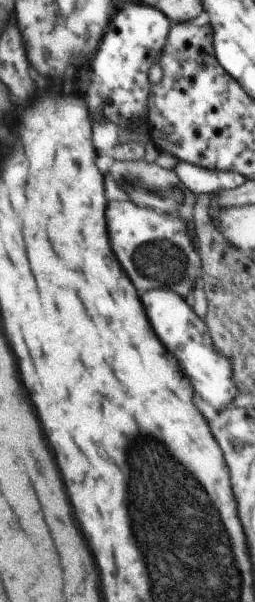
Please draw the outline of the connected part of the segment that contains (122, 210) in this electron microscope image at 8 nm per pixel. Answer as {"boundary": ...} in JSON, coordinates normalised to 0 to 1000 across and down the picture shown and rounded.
{"boundary":[[[447,332],[424,334],[416,367],[439,414],[549,487],[573,487],[580,480],[667,478],[722,497],[749,497],[800,437],[710,365],[627,357],[596,346],[537,342],[522,334]]]}

